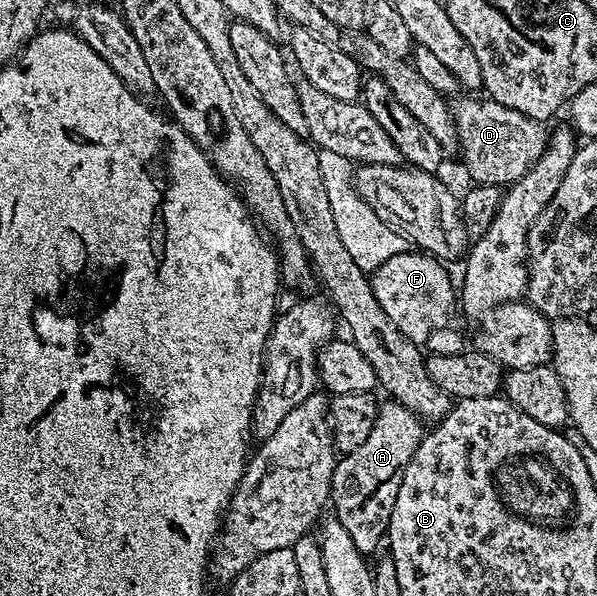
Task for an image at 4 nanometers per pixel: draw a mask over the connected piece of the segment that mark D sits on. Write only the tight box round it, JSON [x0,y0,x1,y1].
[451,96,549,188]

